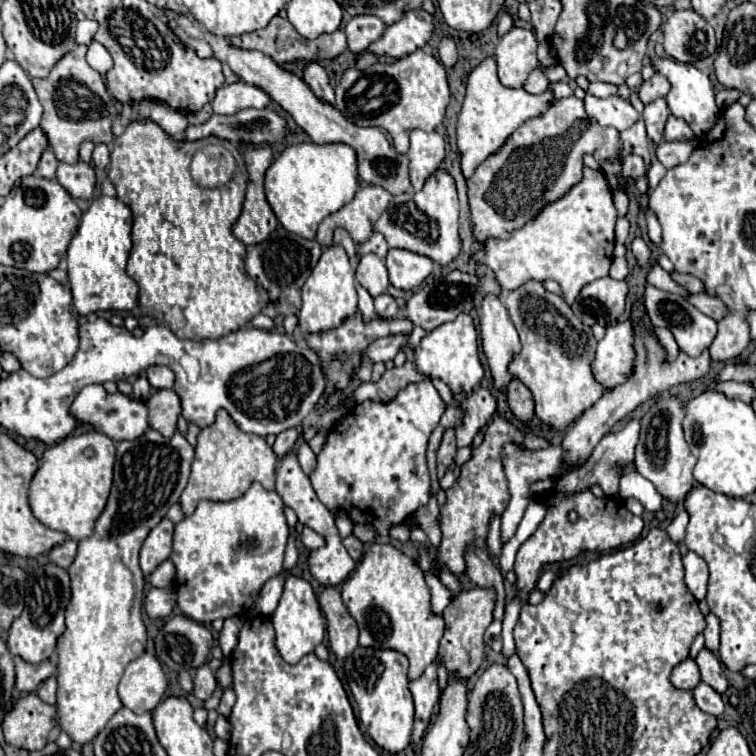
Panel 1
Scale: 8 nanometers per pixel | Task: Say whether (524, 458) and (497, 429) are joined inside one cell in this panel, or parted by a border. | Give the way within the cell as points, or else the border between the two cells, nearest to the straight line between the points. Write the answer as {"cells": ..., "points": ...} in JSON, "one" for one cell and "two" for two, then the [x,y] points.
{"cells":"two","points":[[500,515],[507,508],[510,499],[507,478],[502,466],[502,446],[505,443],[513,442],[527,449],[537,450],[547,448],[549,445]]}

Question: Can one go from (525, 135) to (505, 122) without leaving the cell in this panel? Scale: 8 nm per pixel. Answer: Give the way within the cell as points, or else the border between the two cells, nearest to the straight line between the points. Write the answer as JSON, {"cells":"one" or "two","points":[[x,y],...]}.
{"cells":"two","points":[[498,151],[502,147],[502,144],[505,143],[505,141],[526,120],[534,118],[534,116],[541,116],[543,114]]}

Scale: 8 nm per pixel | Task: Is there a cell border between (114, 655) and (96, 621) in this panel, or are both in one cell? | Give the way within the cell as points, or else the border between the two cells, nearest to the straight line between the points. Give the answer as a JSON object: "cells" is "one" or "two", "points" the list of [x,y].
{"cells":"one","points":[[99,638]]}

